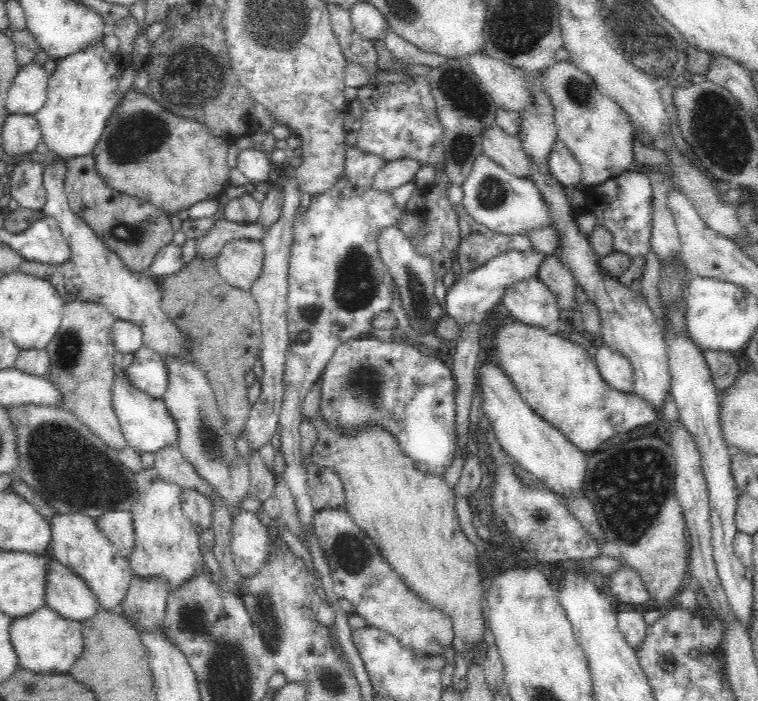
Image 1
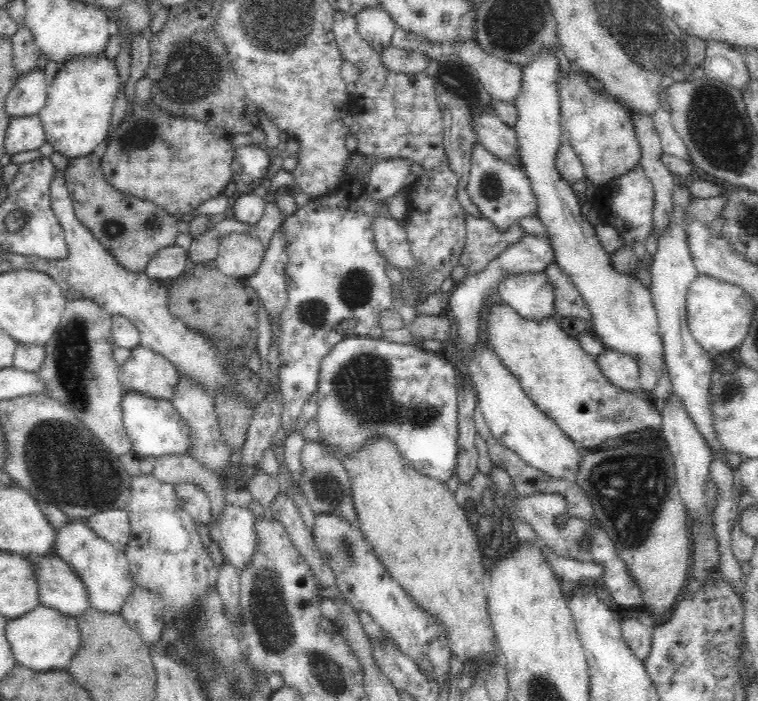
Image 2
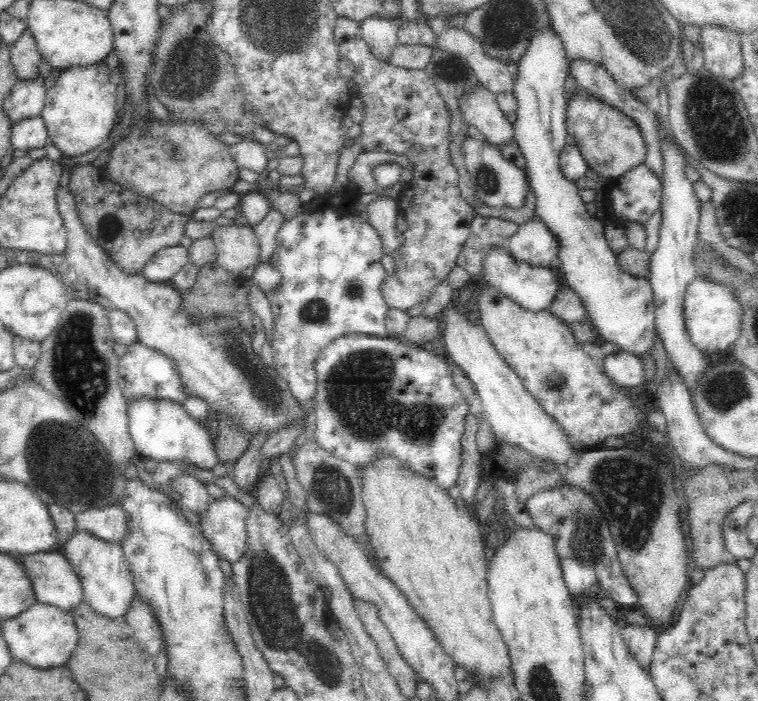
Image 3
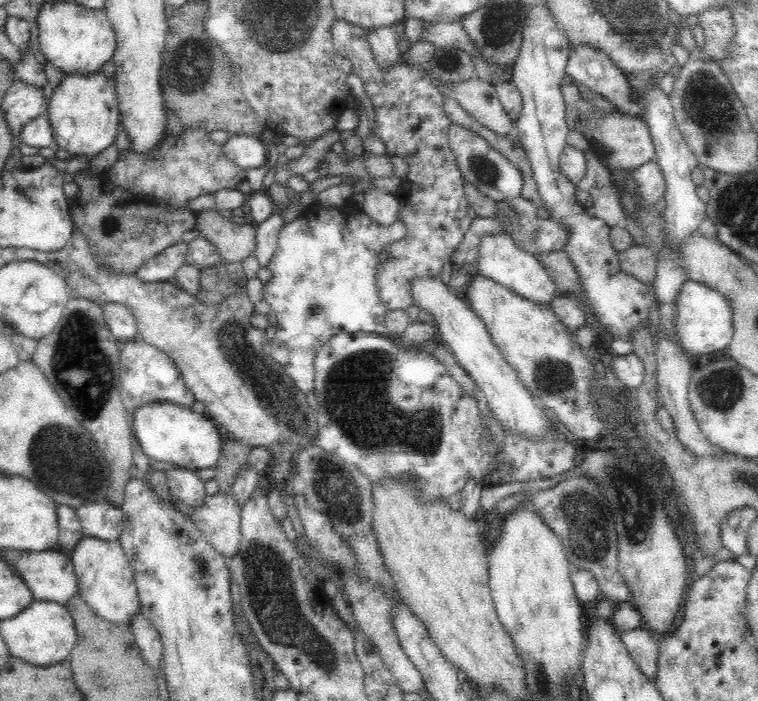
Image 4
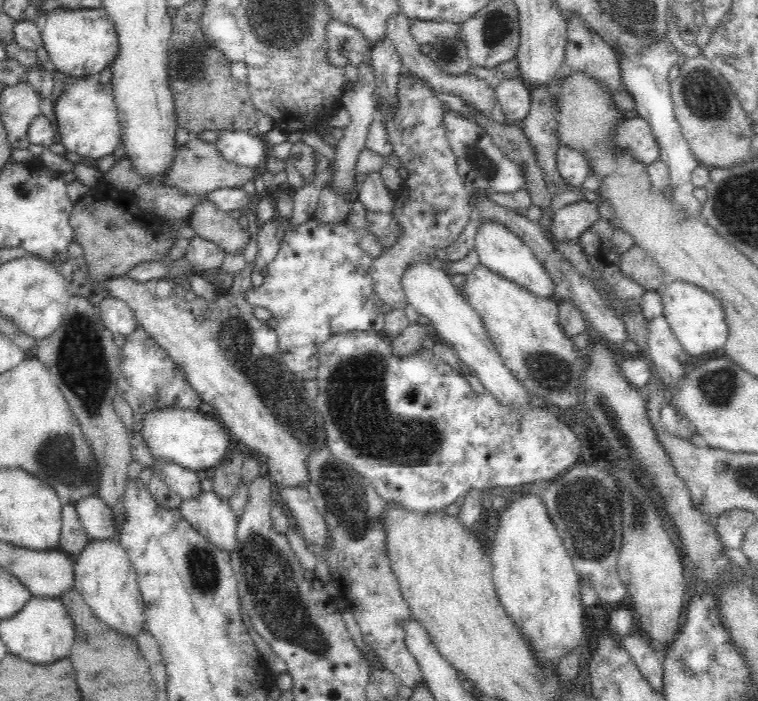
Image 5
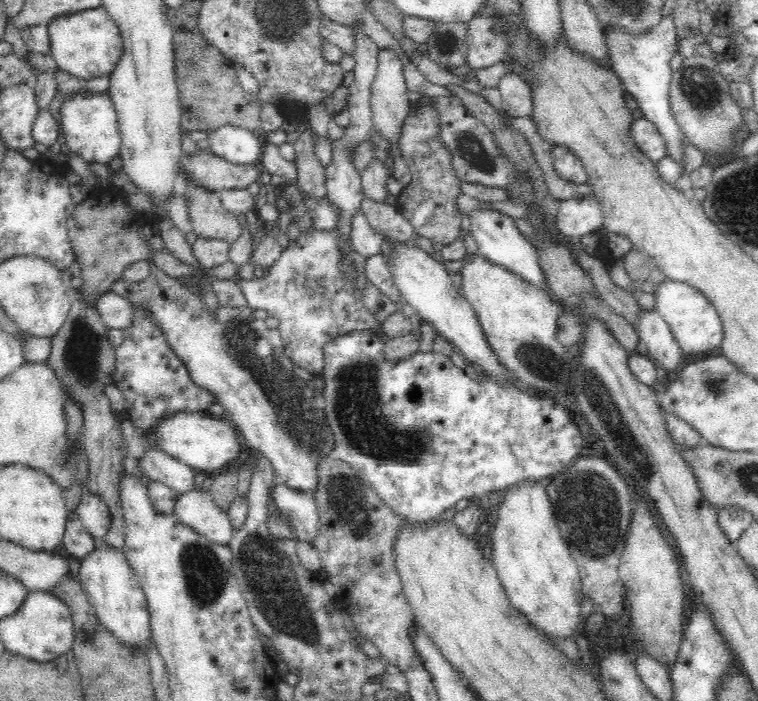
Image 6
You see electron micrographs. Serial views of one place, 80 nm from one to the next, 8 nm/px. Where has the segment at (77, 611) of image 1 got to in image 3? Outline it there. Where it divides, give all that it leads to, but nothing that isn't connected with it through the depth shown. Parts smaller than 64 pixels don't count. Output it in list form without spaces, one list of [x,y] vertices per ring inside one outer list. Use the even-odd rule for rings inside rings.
[[[48,551],[18,557],[38,603],[54,605],[68,612],[84,603],[79,576],[64,554]]]

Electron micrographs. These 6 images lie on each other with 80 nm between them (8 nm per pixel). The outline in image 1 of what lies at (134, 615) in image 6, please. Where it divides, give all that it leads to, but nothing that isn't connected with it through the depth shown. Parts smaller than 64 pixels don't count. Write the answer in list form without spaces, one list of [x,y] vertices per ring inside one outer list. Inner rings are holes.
[[[66,508],[56,510],[50,520],[51,538],[48,555],[58,563],[68,567],[81,576],[94,593],[101,608],[116,611],[128,592],[128,584],[132,580],[129,560],[120,556],[116,547],[102,534],[98,528],[98,518],[88,517],[74,512],[70,514]]]

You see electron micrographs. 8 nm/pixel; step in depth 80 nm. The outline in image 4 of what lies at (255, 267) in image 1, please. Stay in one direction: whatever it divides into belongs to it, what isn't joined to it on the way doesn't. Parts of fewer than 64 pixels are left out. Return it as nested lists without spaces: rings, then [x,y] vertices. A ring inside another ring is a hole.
[[[216,208],[197,211],[194,230],[214,244],[222,264],[242,263],[255,253],[254,224],[249,221],[243,225],[232,223],[227,217],[221,216]]]

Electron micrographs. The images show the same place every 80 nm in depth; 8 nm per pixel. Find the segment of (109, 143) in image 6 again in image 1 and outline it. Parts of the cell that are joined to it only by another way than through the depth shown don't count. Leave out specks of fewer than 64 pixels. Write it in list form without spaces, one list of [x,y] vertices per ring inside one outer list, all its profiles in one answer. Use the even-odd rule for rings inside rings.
[[[104,38],[68,57],[55,60],[54,72],[49,75],[46,102],[33,114],[40,125],[41,142],[51,154],[67,160],[93,153],[106,126],[106,118],[121,100],[118,94],[121,76],[120,58],[106,50]]]

